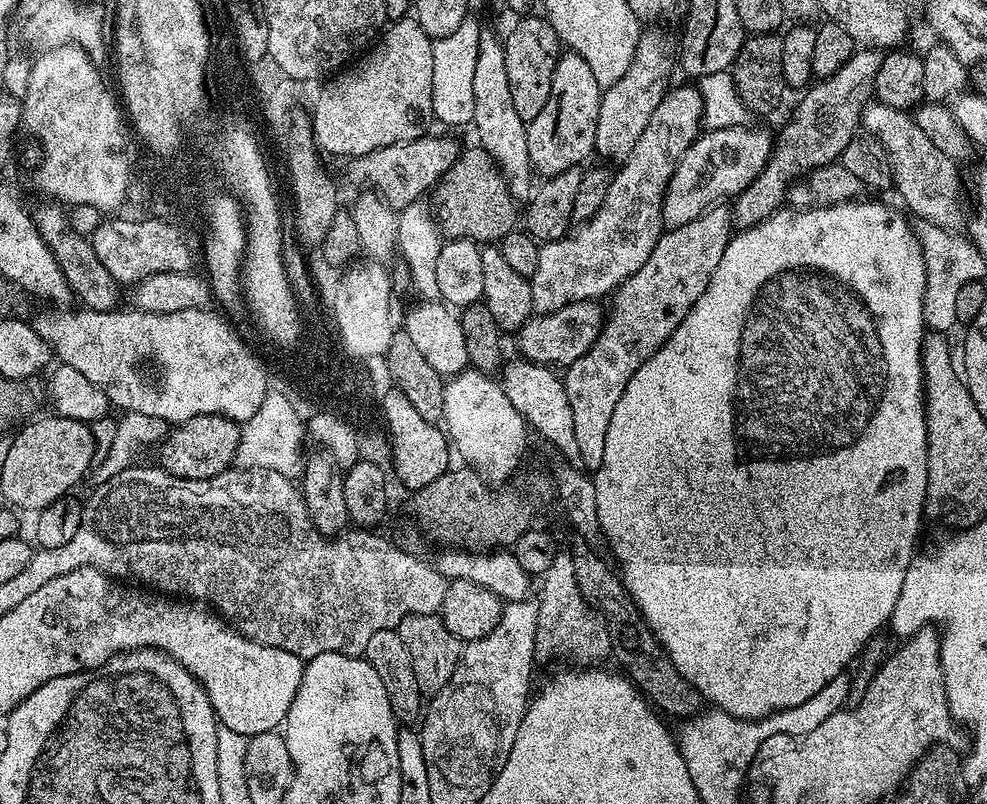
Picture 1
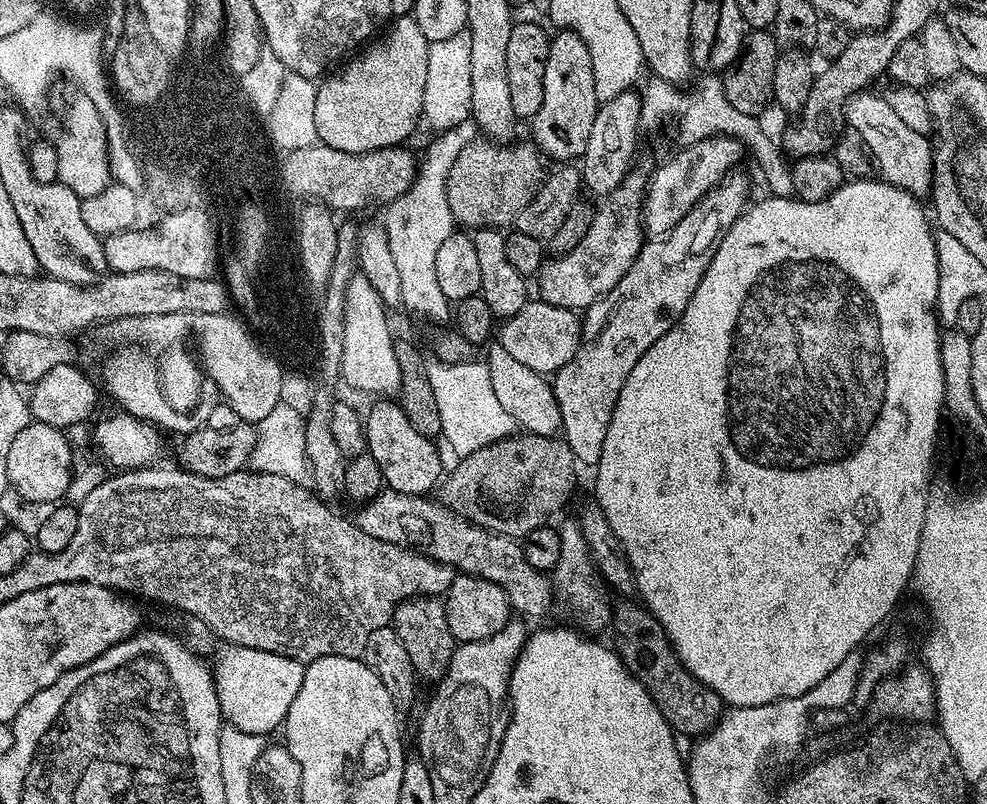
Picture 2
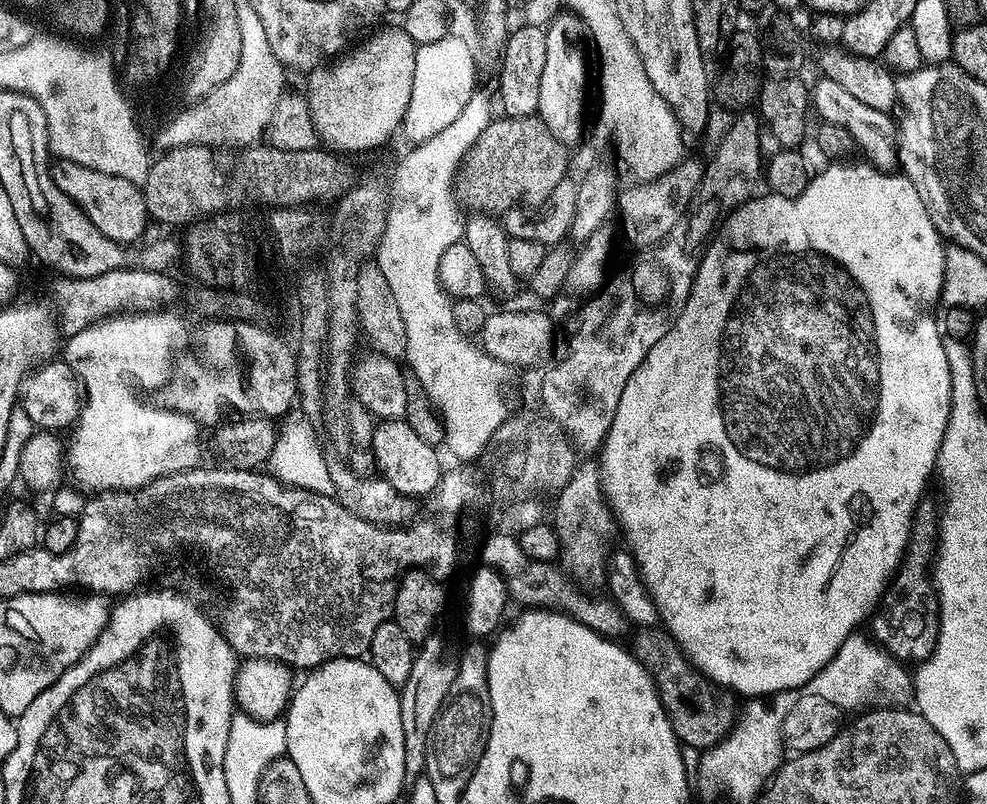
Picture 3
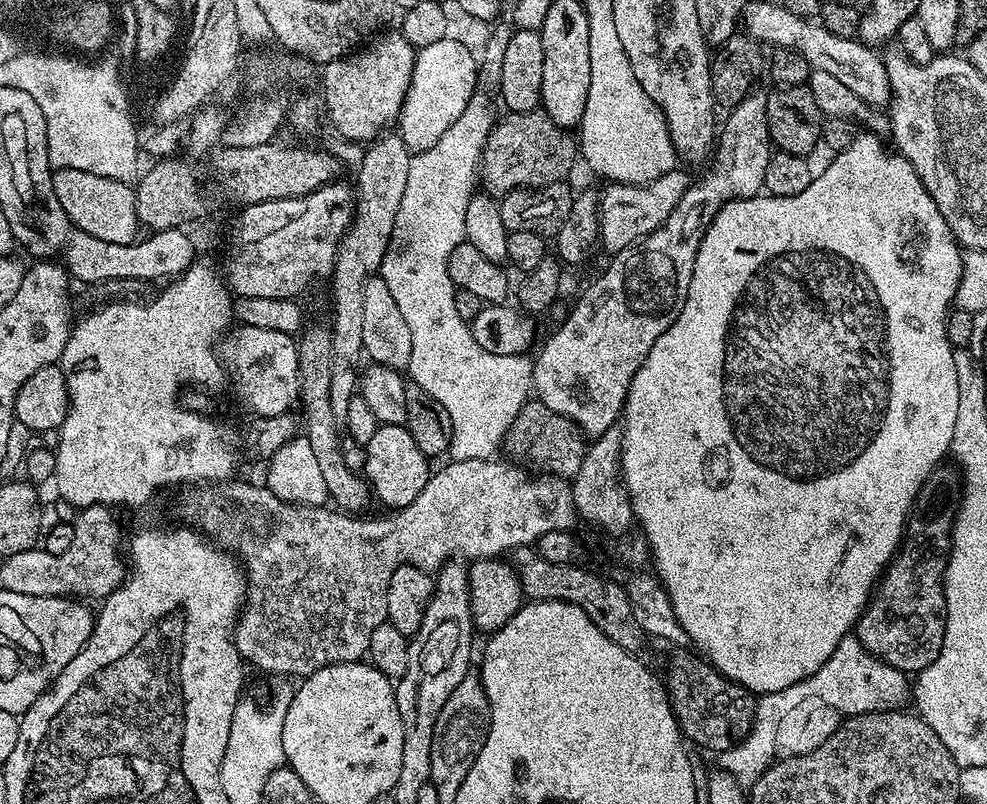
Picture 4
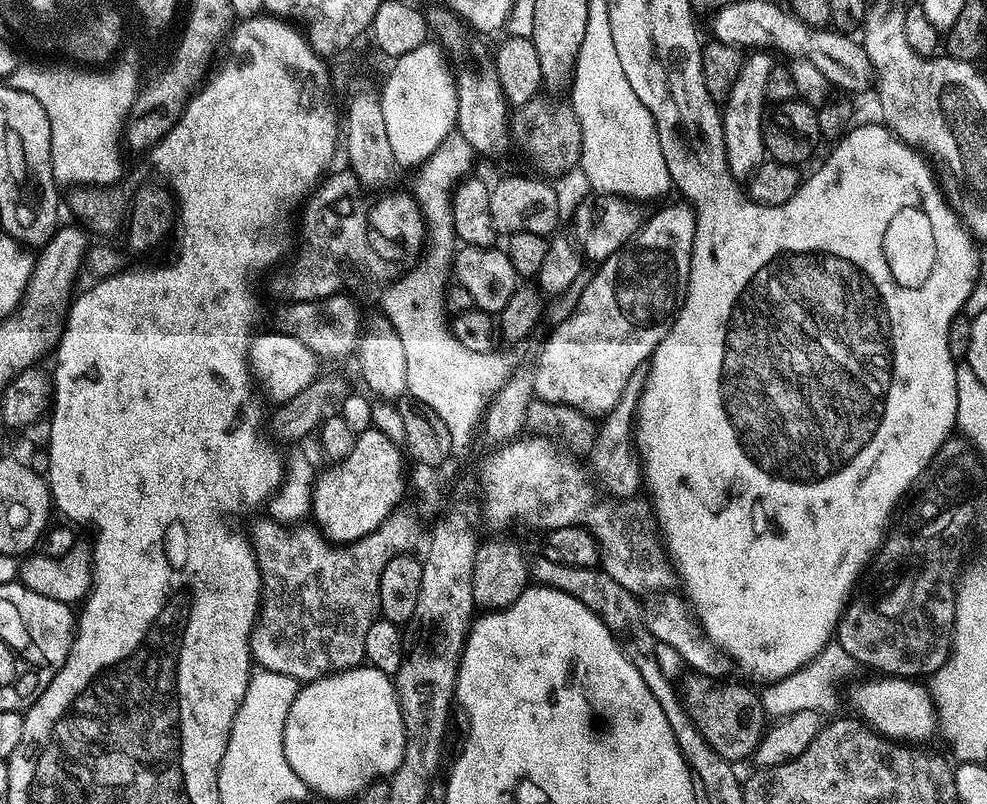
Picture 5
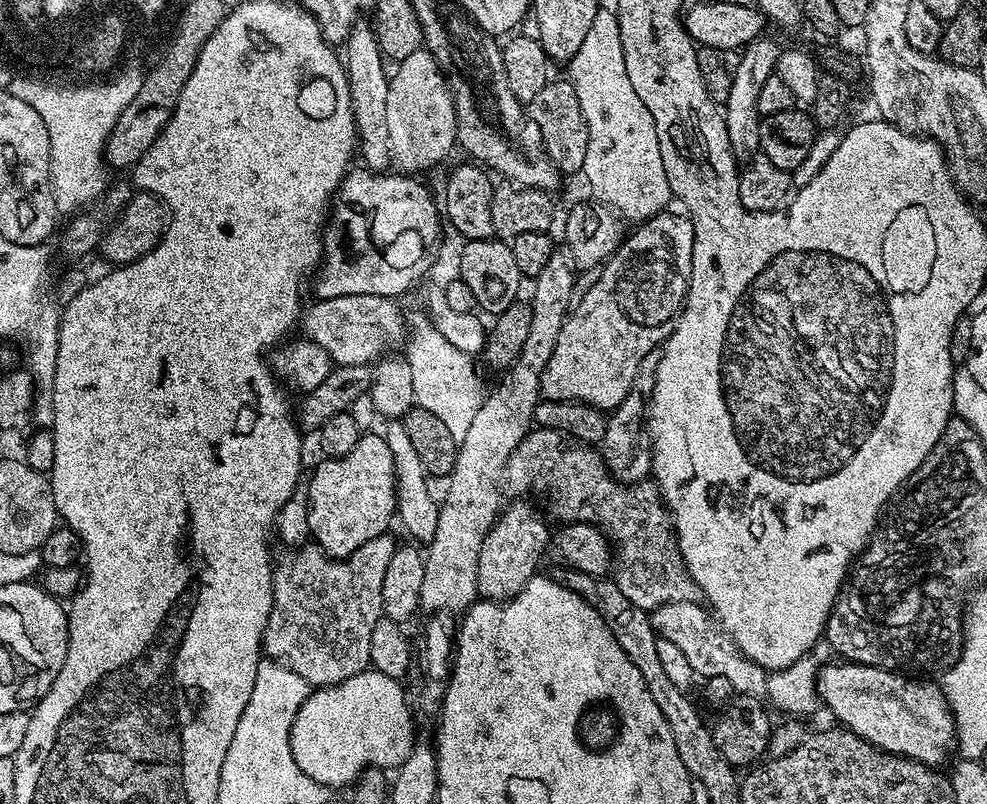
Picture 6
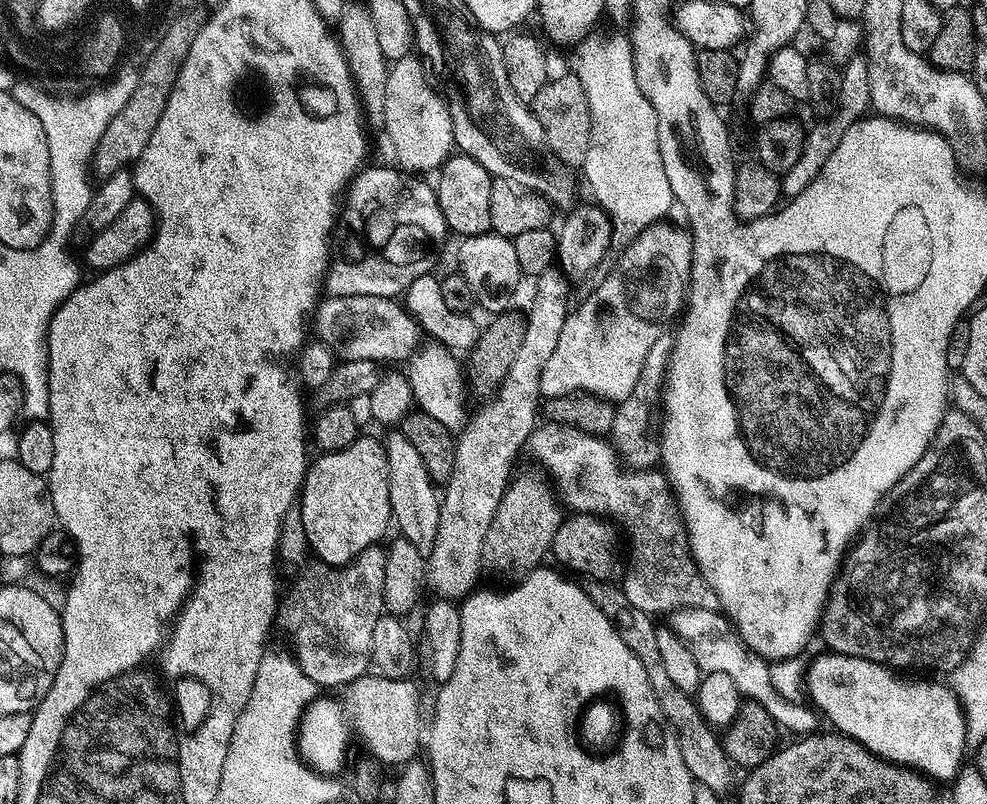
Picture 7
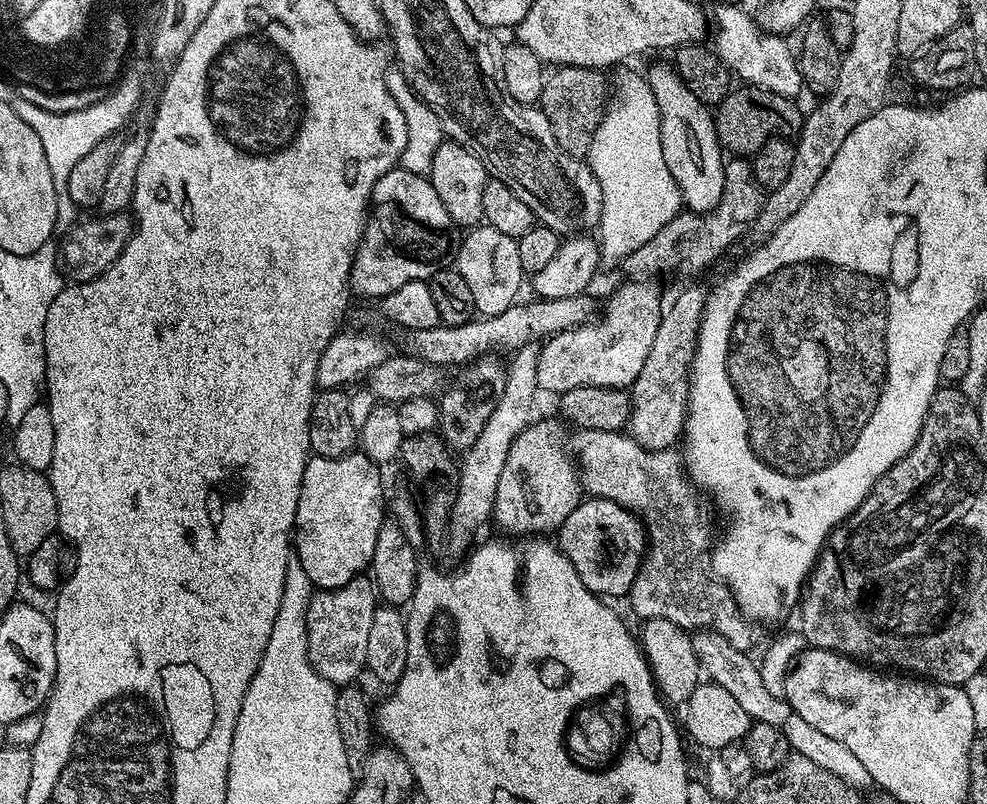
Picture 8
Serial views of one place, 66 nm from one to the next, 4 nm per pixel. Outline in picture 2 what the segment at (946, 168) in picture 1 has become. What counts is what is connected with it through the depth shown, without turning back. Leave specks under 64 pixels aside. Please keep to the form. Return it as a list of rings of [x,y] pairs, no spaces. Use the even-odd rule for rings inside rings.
[[[865,90],[848,99],[844,110],[845,123],[849,129],[858,131],[864,138],[877,171],[885,183],[906,190],[911,196],[927,197],[933,180],[934,148],[931,139],[907,126],[883,95],[872,93]]]

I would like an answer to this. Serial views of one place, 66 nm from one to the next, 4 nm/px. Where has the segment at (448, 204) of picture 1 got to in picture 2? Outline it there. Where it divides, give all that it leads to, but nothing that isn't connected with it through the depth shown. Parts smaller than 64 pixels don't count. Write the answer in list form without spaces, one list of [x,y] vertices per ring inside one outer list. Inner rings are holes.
[[[475,138],[454,158],[446,178],[446,202],[450,202],[450,214],[461,229],[507,229],[532,201],[546,175],[546,160],[535,143],[516,143]]]

